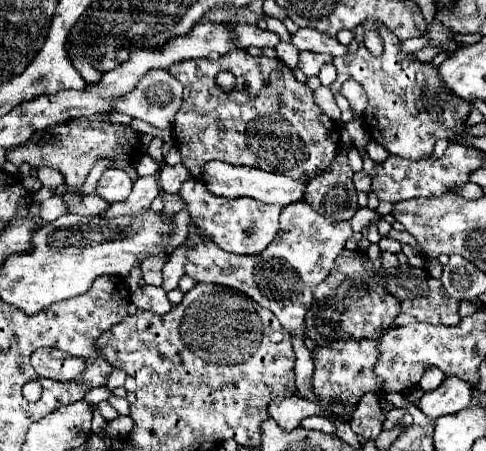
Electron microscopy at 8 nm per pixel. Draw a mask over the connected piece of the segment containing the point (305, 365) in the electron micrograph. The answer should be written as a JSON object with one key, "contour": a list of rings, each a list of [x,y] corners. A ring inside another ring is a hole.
{"contour":[[[292,336],[294,342],[294,352],[296,352],[296,386],[298,386],[298,394],[302,394],[302,398],[310,398],[312,402],[318,402],[316,394],[312,394],[310,390],[310,378],[312,378],[312,356],[310,350],[306,348],[306,344],[302,342],[302,336]]]}

